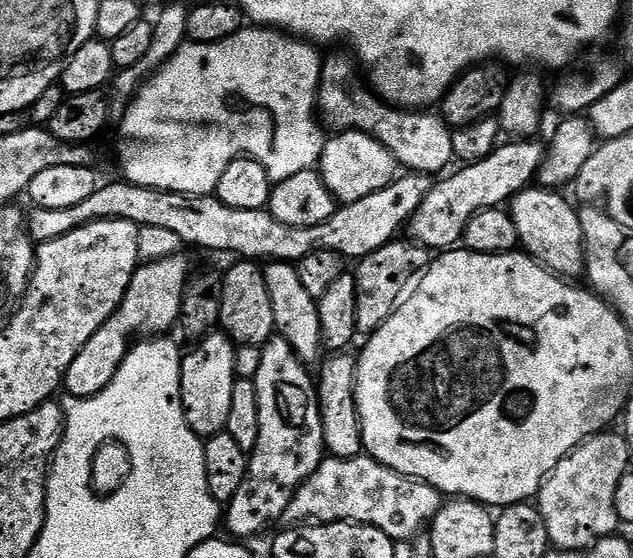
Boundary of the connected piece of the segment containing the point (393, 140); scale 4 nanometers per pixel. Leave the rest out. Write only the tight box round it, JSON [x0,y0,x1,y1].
[316,56,455,175]

